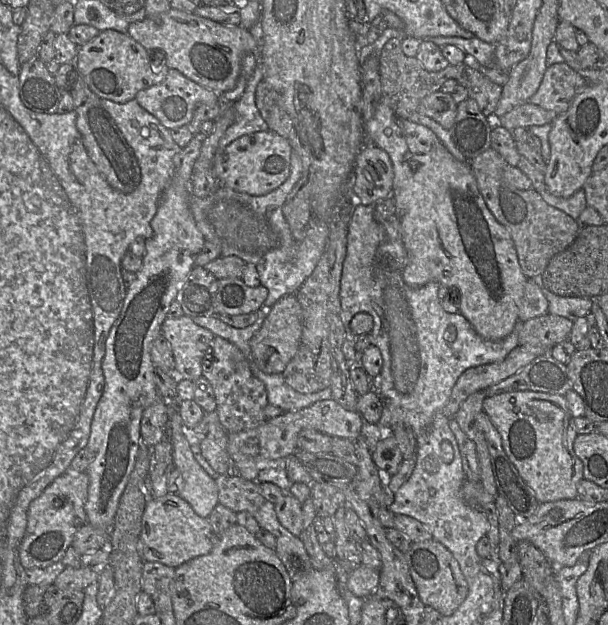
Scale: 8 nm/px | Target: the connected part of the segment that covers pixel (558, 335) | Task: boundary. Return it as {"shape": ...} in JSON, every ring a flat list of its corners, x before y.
{"shape":[[545,314,520,324,519,345,553,347,569,338,573,320]]}

